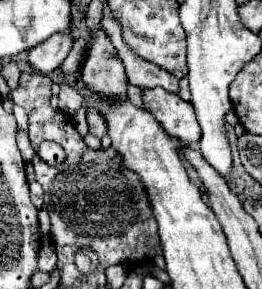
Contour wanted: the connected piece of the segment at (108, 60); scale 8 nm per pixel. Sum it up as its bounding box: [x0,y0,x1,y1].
[81,28,127,98]

